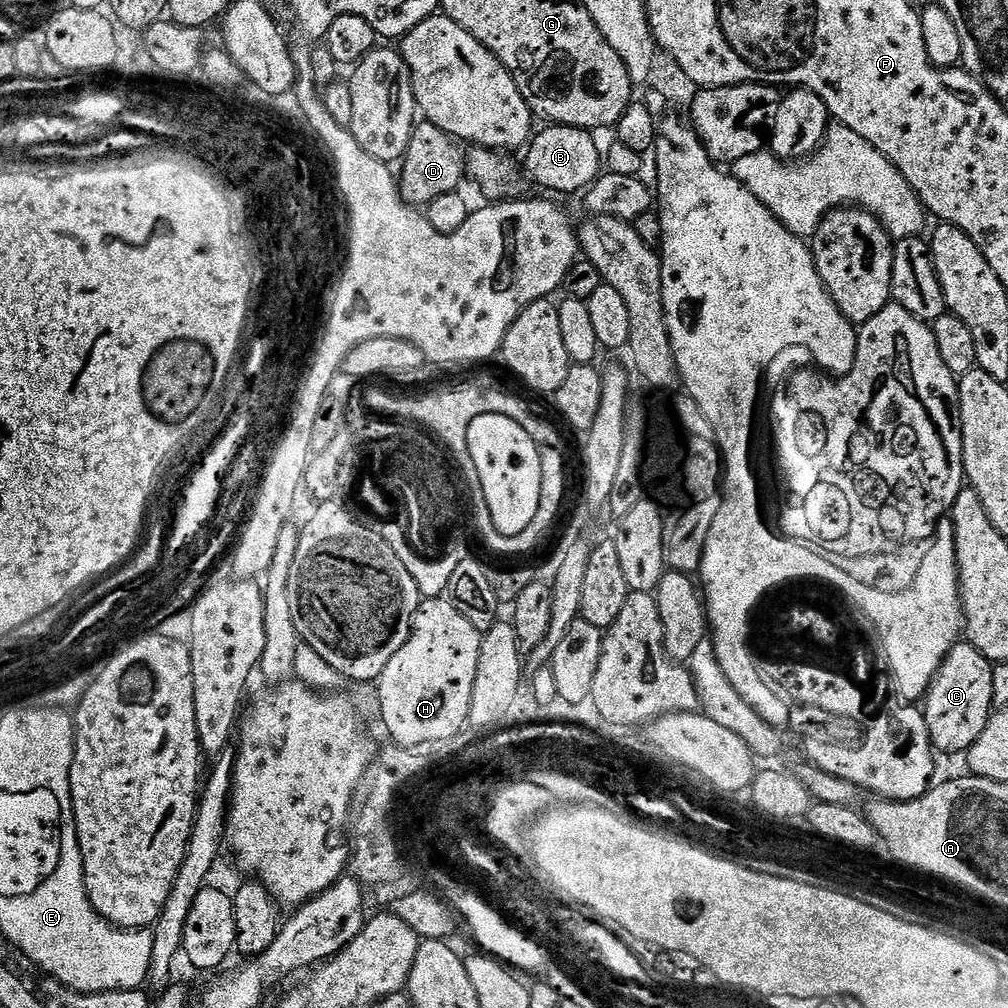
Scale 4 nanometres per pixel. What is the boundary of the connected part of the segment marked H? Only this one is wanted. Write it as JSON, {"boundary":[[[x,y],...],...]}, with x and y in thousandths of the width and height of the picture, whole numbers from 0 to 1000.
{"boundary":[[[438,593],[438,595],[422,594],[413,603],[413,608],[409,611],[409,624],[399,641],[399,645],[395,645],[395,649],[391,649],[391,653],[387,653],[387,657],[383,657],[383,665],[379,665],[375,676],[375,682],[377,682],[377,710],[381,713],[382,724],[390,730],[388,733],[397,741],[413,743],[417,737],[435,736],[437,733],[446,732],[448,729],[454,729],[464,718],[466,692],[470,685],[470,673],[474,669],[474,649],[476,648],[476,636],[478,634],[477,624],[472,624],[464,615],[467,614],[443,593]]]}

